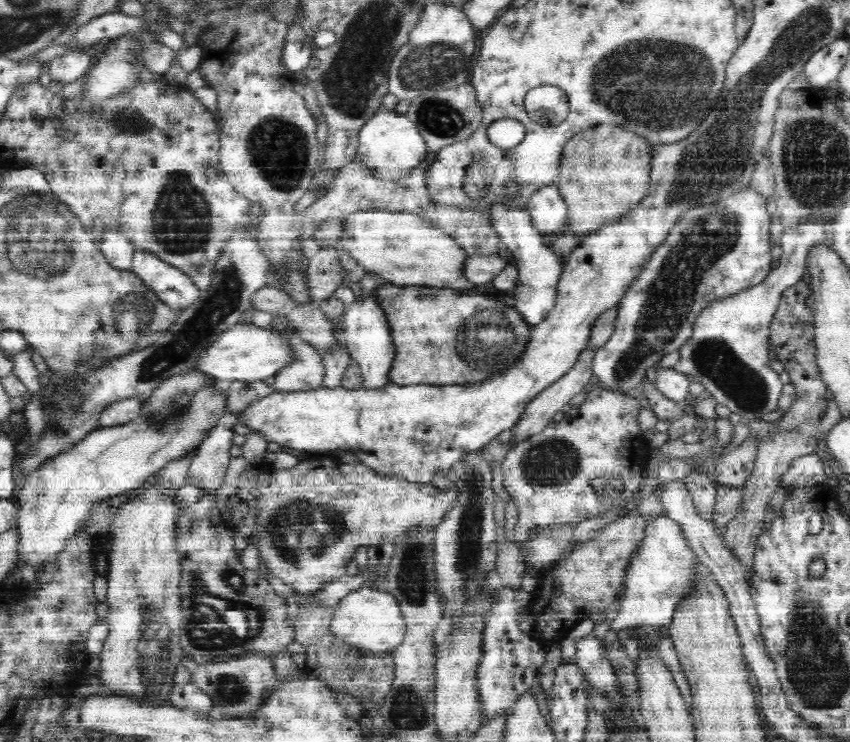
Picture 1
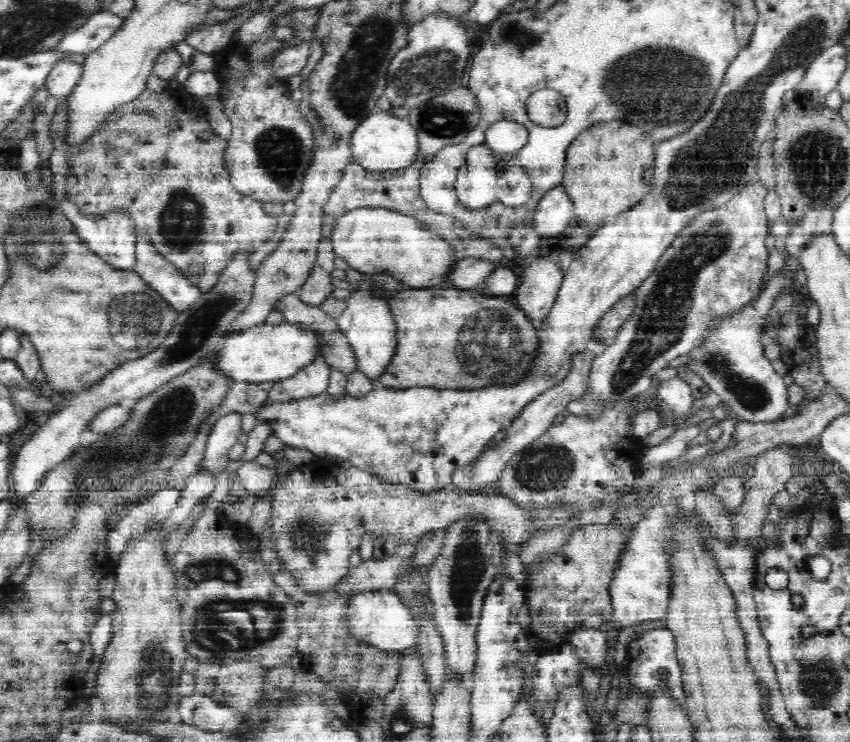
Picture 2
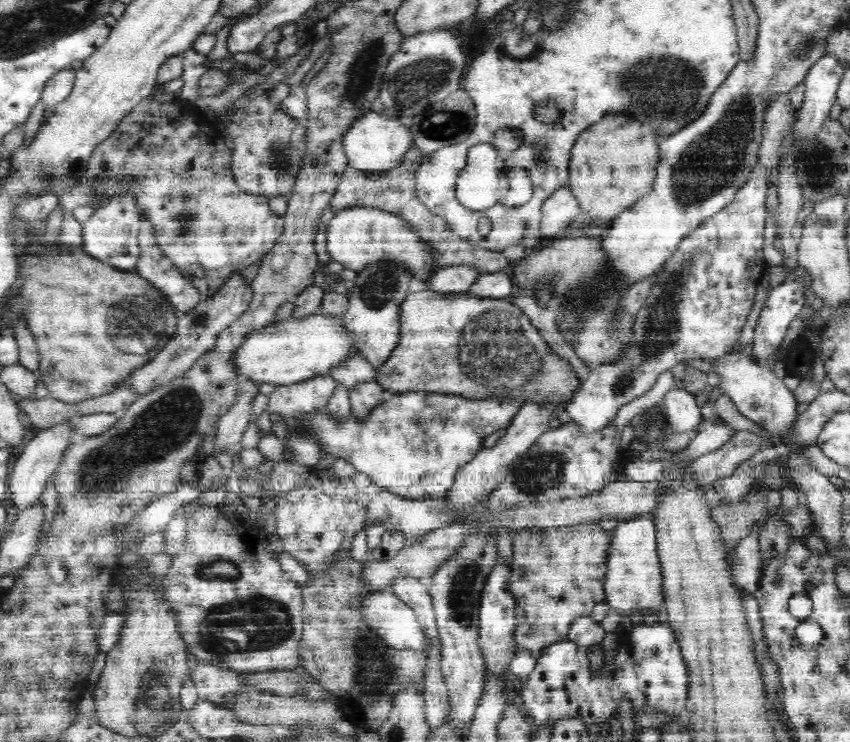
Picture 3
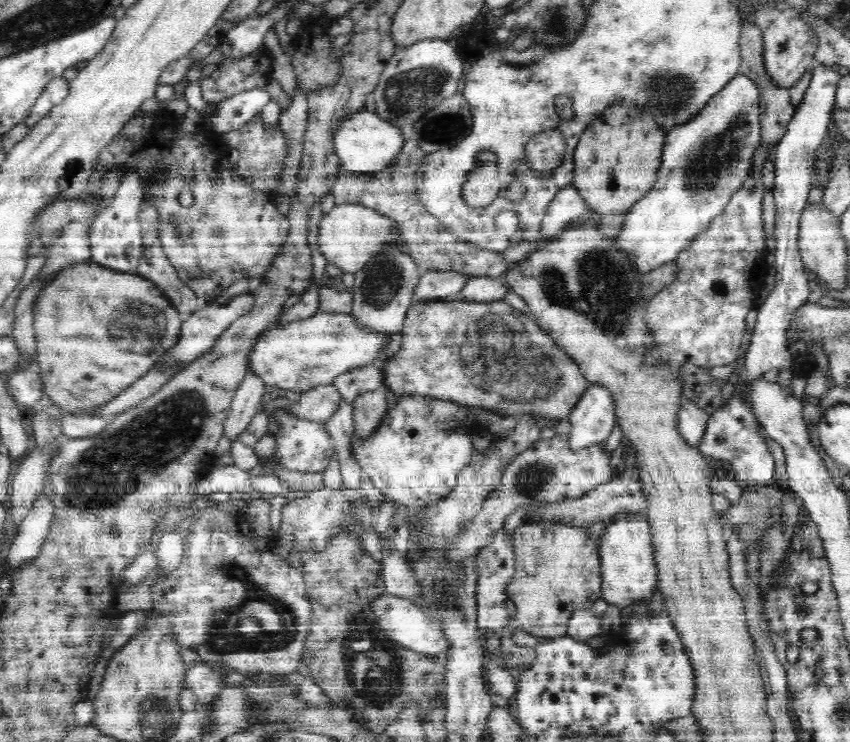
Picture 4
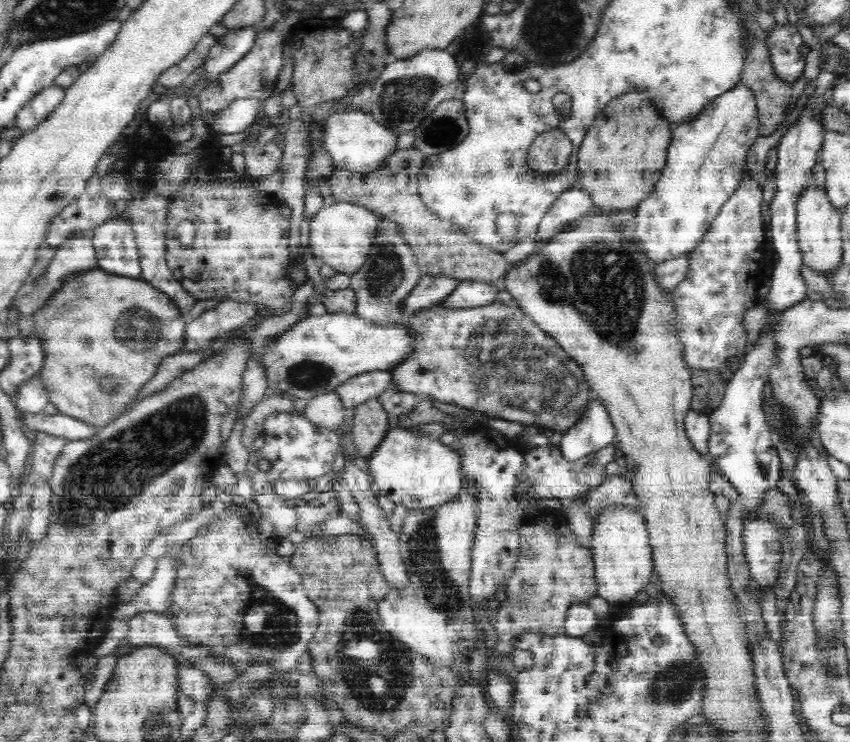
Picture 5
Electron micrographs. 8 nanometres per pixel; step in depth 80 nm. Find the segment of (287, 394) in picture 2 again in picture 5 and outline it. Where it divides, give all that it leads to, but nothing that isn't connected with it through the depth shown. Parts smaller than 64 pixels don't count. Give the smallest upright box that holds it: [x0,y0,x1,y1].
[299,392,348,431]

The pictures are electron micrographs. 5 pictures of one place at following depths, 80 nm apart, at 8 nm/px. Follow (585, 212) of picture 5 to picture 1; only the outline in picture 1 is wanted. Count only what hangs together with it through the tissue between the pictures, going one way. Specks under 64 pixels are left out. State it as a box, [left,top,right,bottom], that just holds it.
[526,184,567,235]

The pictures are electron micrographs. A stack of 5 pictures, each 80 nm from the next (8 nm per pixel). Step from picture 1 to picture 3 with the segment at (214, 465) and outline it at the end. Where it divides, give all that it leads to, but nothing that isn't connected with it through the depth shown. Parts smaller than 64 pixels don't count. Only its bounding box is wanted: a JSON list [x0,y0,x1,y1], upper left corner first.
[214,380,260,452]

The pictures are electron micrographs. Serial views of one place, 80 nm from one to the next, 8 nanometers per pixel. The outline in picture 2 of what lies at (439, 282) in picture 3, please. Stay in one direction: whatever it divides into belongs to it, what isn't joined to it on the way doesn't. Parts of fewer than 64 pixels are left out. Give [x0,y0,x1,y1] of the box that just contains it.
[443,258,501,290]

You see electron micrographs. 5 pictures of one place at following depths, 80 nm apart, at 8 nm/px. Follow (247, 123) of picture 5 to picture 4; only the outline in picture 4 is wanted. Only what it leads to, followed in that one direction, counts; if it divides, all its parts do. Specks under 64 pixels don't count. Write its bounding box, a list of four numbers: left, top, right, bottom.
[180,63,271,137]

